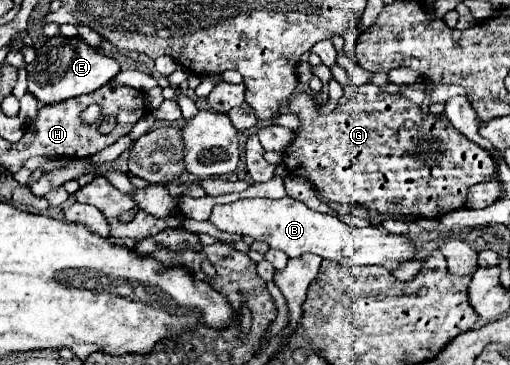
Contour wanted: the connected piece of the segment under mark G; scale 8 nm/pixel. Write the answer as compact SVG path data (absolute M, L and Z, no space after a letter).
M376 84L358 86L348 104L330 114L320 114L320 104L306 92L294 94L286 110L300 118L300 128L284 150L284 166L290 176L300 176L314 184L328 202L362 204L364 208L390 216L436 218L466 206L468 190L474 184L494 180L494 156L478 144L466 140L448 120L446 114L434 116L400 94L390 94Z

